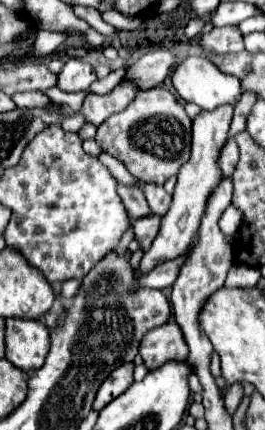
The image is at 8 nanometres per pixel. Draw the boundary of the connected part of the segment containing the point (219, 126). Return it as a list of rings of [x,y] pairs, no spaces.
[[[220,105],[220,109],[214,111],[202,111],[196,119],[194,119],[194,127],[192,127],[192,155],[190,161],[180,169],[178,173],[178,183],[176,183],[176,191],[174,191],[174,199],[172,199],[172,207],[170,211],[162,217],[162,225],[160,225],[160,233],[154,239],[152,247],[144,253],[140,269],[136,271],[136,281],[142,273],[148,273],[150,269],[154,269],[156,265],[168,261],[168,259],[176,259],[180,255],[186,253],[188,245],[192,243],[192,239],[196,237],[196,231],[200,227],[200,217],[206,209],[206,201],[212,193],[212,189],[218,185],[218,181],[222,179],[220,167],[218,167],[218,155],[222,145],[228,139],[228,129],[230,129],[230,121],[232,121],[232,105]]]

